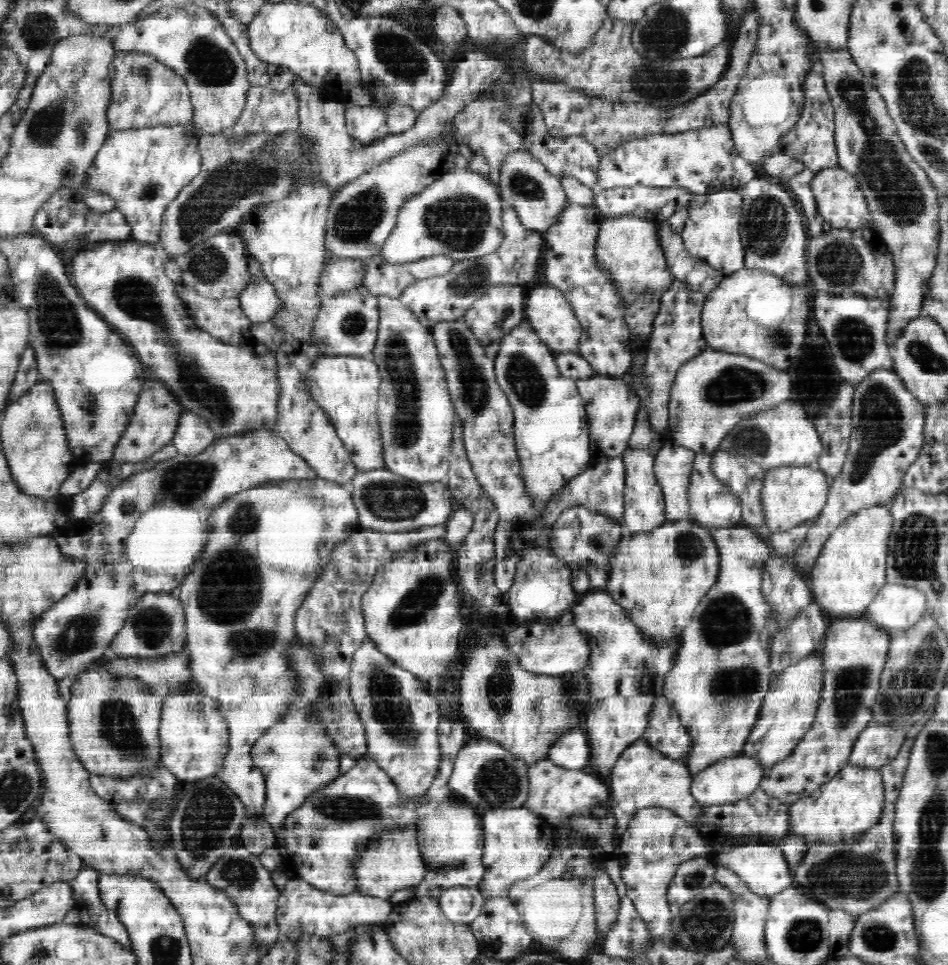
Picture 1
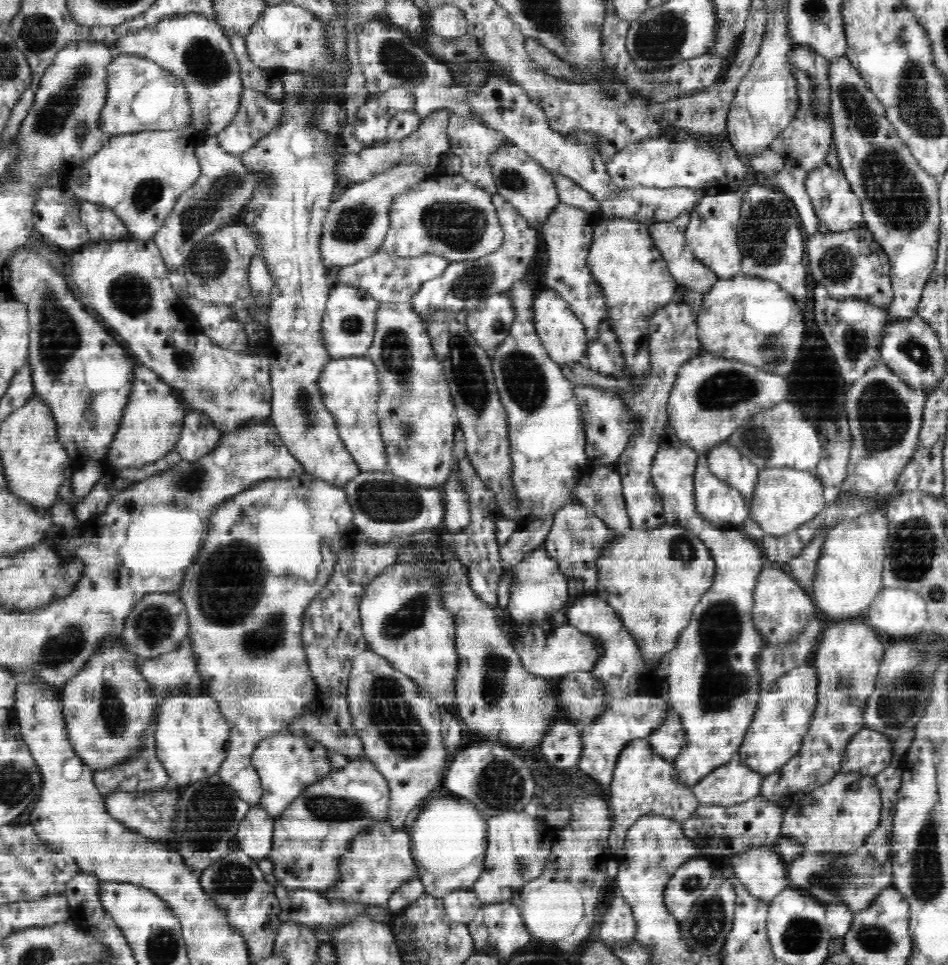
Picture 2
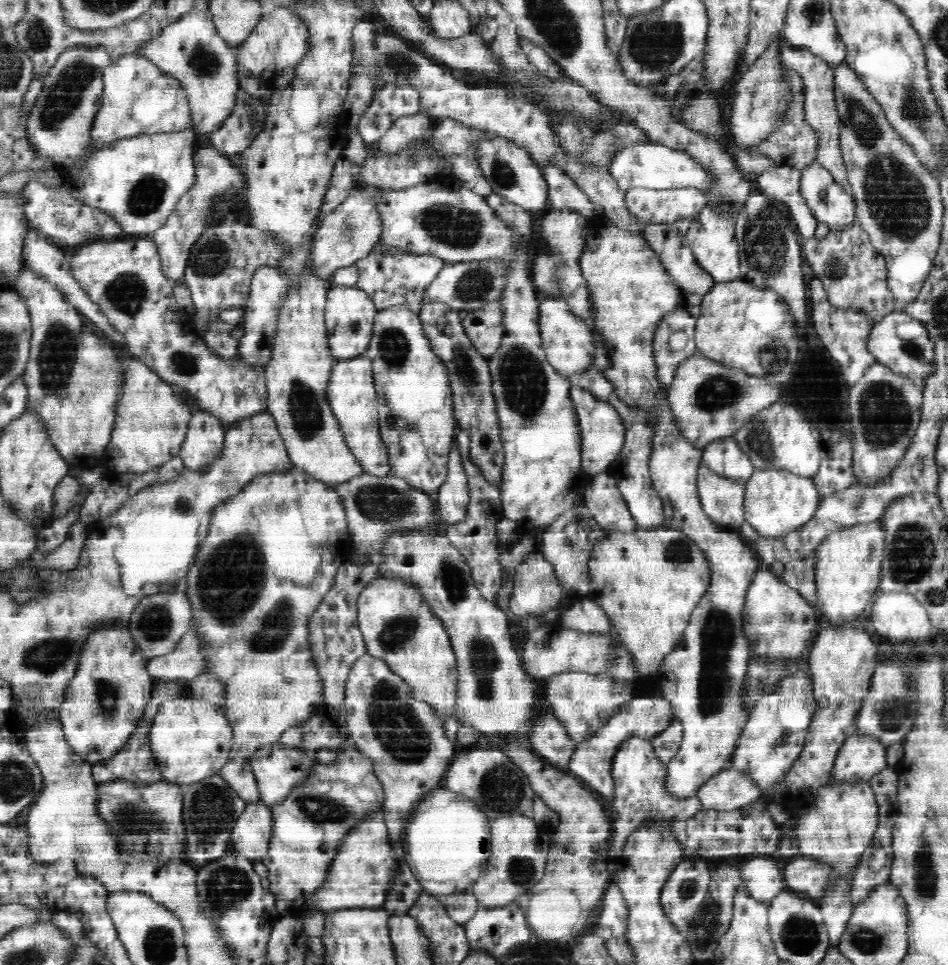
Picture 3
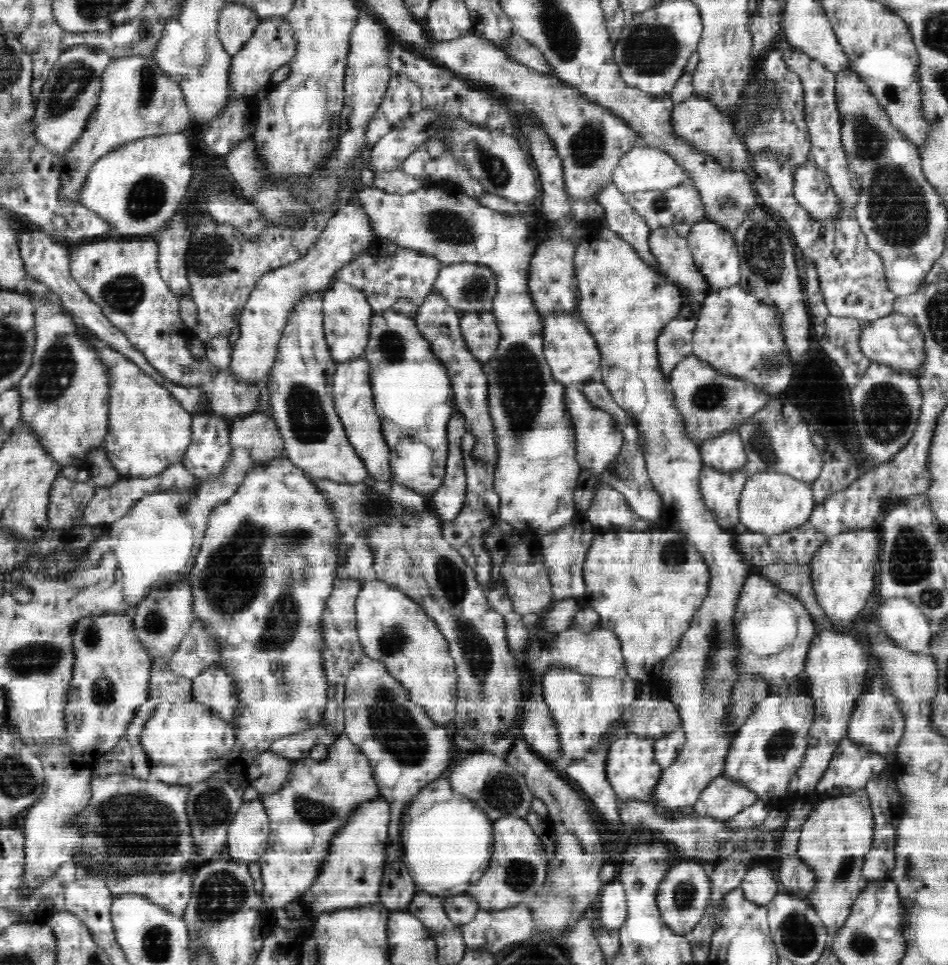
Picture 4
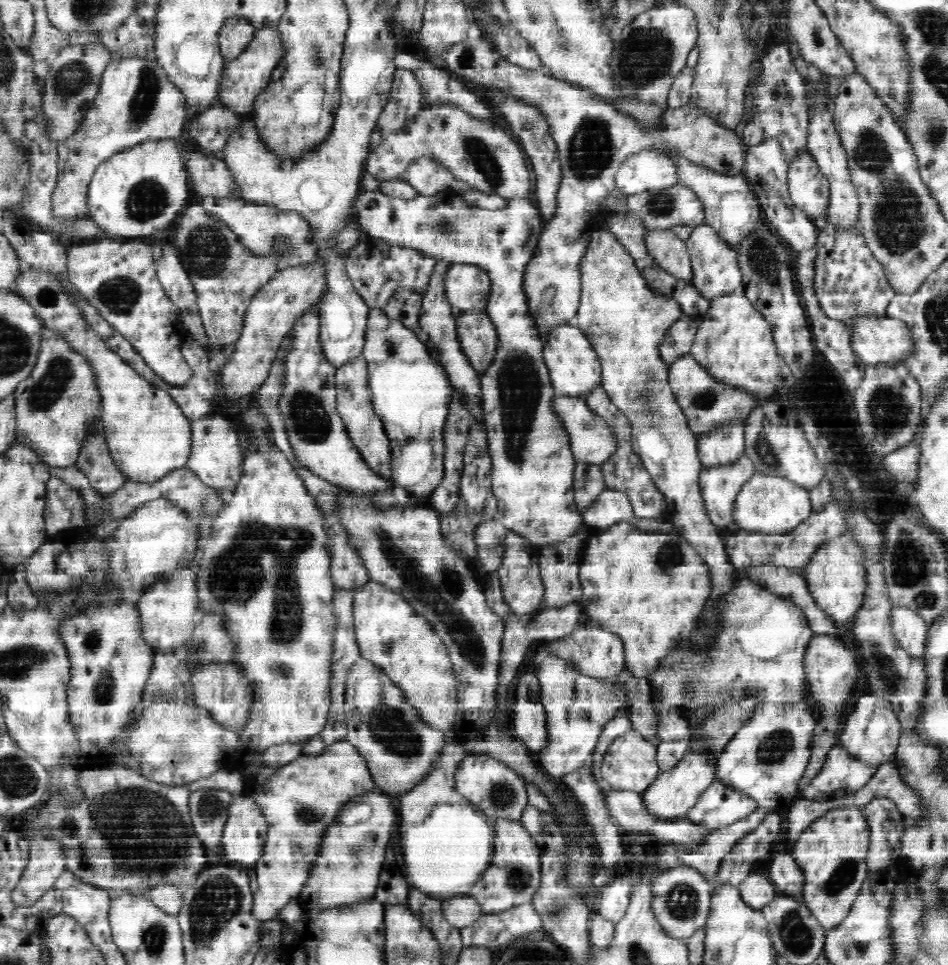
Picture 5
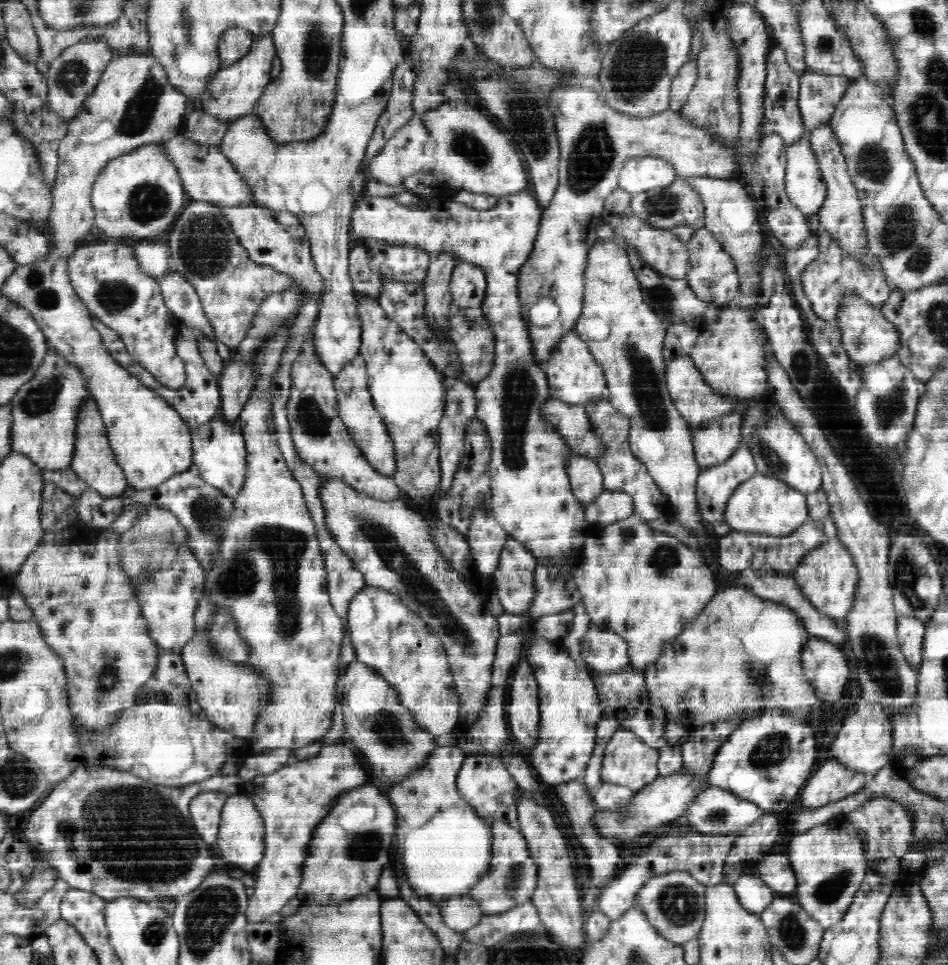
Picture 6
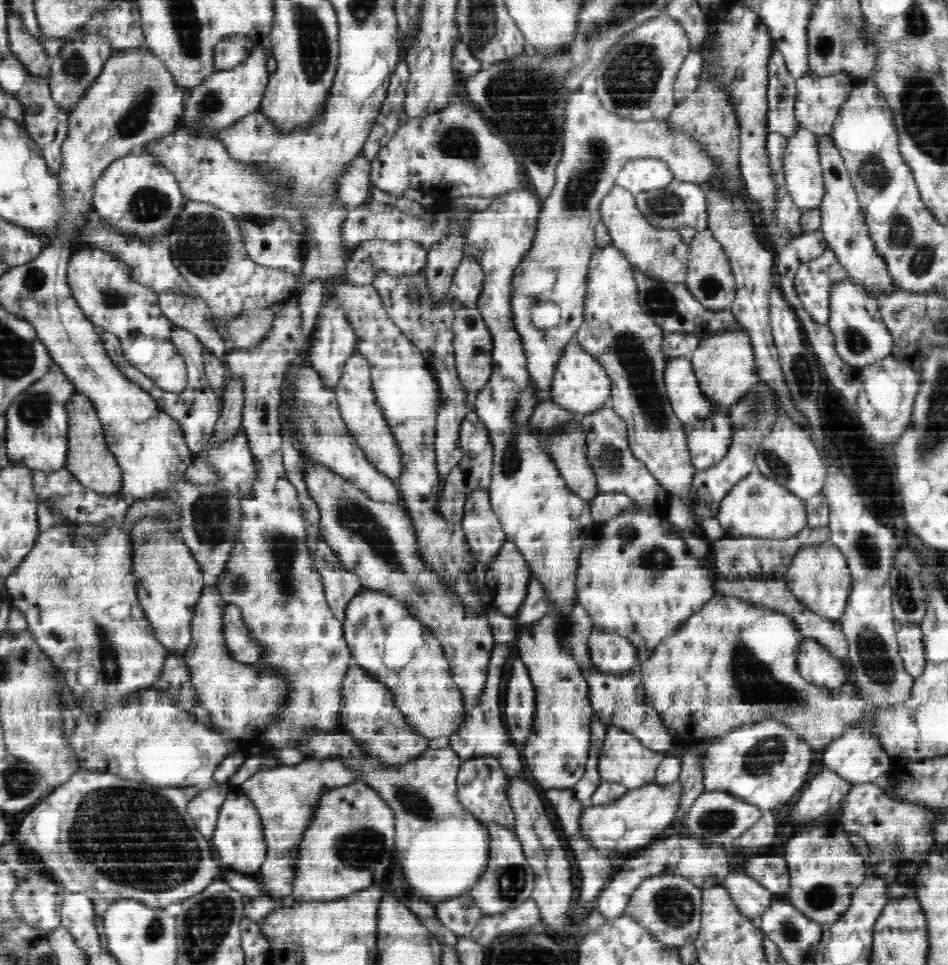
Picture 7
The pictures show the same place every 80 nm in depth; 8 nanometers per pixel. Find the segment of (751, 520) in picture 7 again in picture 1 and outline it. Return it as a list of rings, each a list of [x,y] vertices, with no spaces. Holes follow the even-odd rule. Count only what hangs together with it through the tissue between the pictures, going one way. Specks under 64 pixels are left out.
[[[782,465],[775,469],[768,469],[762,488],[766,528],[772,533],[778,533],[790,530],[806,521],[812,522],[824,510],[829,488],[830,480],[816,466]]]

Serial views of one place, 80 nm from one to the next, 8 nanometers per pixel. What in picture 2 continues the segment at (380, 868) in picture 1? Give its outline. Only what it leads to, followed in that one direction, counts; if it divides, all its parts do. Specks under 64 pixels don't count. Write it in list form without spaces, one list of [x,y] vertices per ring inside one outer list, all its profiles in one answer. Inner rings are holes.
[[[386,821],[380,826],[372,826],[368,834],[360,833],[360,838],[352,842],[348,858],[339,862],[340,881],[335,888],[326,889],[327,898],[339,899],[342,902],[366,902],[372,906],[387,906],[388,899],[401,884],[411,877],[418,877],[418,863],[411,847],[411,835],[408,825],[402,830],[394,830]]]

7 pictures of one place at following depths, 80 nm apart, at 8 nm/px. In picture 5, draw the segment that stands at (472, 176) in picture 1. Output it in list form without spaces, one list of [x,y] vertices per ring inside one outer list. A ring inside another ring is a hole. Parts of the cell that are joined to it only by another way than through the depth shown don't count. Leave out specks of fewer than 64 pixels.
[[[380,190],[375,192],[360,191],[355,203],[354,203],[355,216],[362,227],[363,232],[367,237],[373,237],[374,239],[381,239],[387,244],[393,246],[406,247],[408,249],[414,249],[420,253],[434,257],[436,261],[446,261],[449,263],[462,263],[472,264],[479,266],[482,270],[489,273],[489,279],[491,282],[491,295],[488,298],[488,304],[485,308],[485,314],[490,317],[492,324],[495,326],[498,333],[498,348],[496,349],[495,357],[492,364],[485,370],[482,375],[482,403],[483,414],[486,417],[486,424],[484,424],[487,439],[488,439],[488,454],[491,457],[491,487],[497,501],[497,511],[495,519],[504,525],[508,531],[515,532],[520,536],[524,536],[527,542],[540,548],[544,546],[552,546],[552,544],[558,544],[558,542],[564,542],[566,538],[570,538],[572,534],[576,534],[576,530],[580,530],[582,526],[585,526],[583,519],[583,513],[578,511],[575,501],[575,492],[573,489],[575,478],[575,464],[576,459],[572,455],[571,439],[567,434],[566,425],[562,421],[562,417],[554,409],[554,400],[556,398],[556,390],[549,377],[549,370],[543,359],[543,346],[544,339],[541,338],[540,330],[536,323],[535,316],[531,314],[531,306],[527,302],[526,291],[523,290],[524,273],[528,263],[532,260],[534,252],[536,251],[539,238],[542,234],[544,224],[539,209],[534,204],[533,200],[522,201],[516,199],[512,202],[512,208],[505,208],[504,210],[484,210],[484,208],[477,208],[476,206],[468,206],[464,198],[460,196],[459,191],[443,191],[437,194],[414,196],[412,199],[398,199],[392,198],[392,196],[382,193]]]

